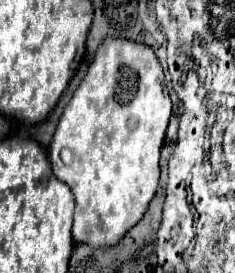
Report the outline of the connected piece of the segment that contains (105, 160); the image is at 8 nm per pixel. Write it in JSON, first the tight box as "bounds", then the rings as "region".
{"bounds":[49,39,171,247],"region":[[[103,39],[85,77],[81,79],[81,85],[63,109],[49,143],[49,161],[53,173],[71,187],[75,197],[73,239],[77,243],[87,243],[91,247],[115,245],[133,225],[139,223],[157,189],[159,153],[169,117],[171,99],[163,87],[163,69],[153,49],[131,39]]]}

